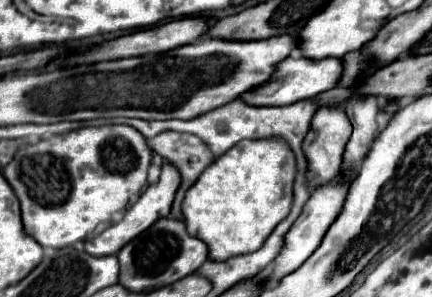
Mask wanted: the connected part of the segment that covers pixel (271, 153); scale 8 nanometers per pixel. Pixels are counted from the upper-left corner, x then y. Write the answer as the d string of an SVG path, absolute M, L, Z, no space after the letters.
M280 137L246 139L234 145L234 149L216 157L216 161L210 165L210 169L206 169L206 173L202 173L196 185L192 185L190 191L186 191L182 203L186 227L192 237L198 237L208 243L210 259L226 261L226 257L236 257L256 251L272 233L272 229L288 217L294 201L294 179L296 179L294 159L296 159L294 151Z

